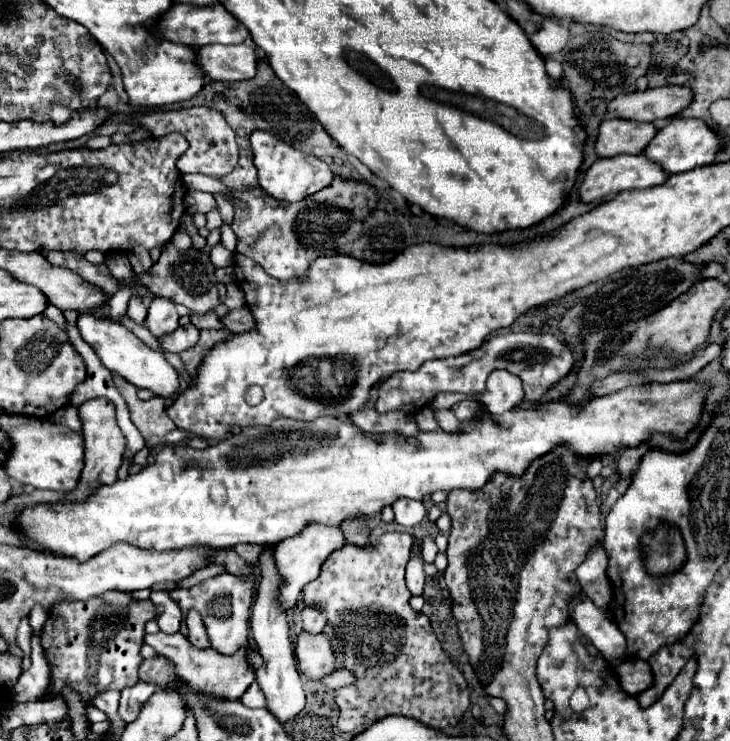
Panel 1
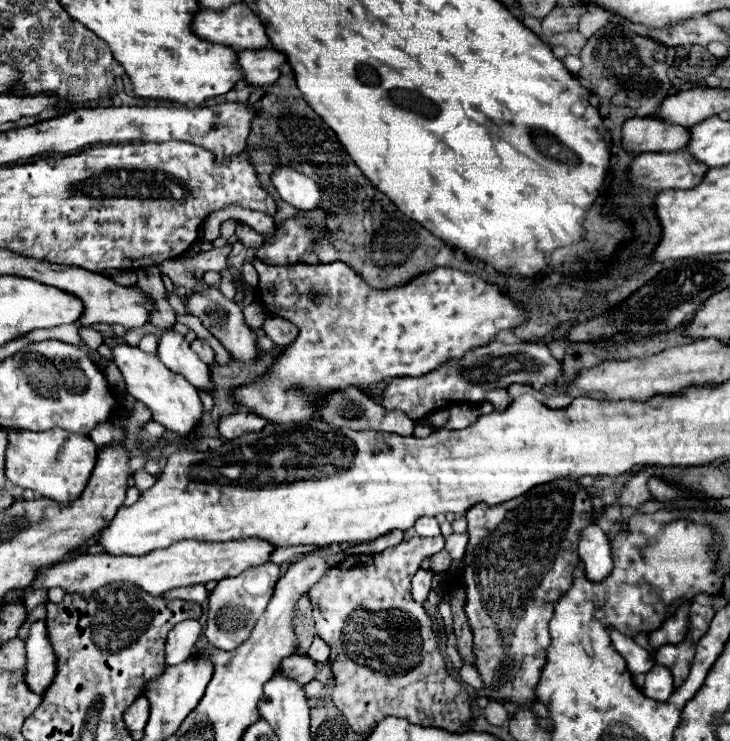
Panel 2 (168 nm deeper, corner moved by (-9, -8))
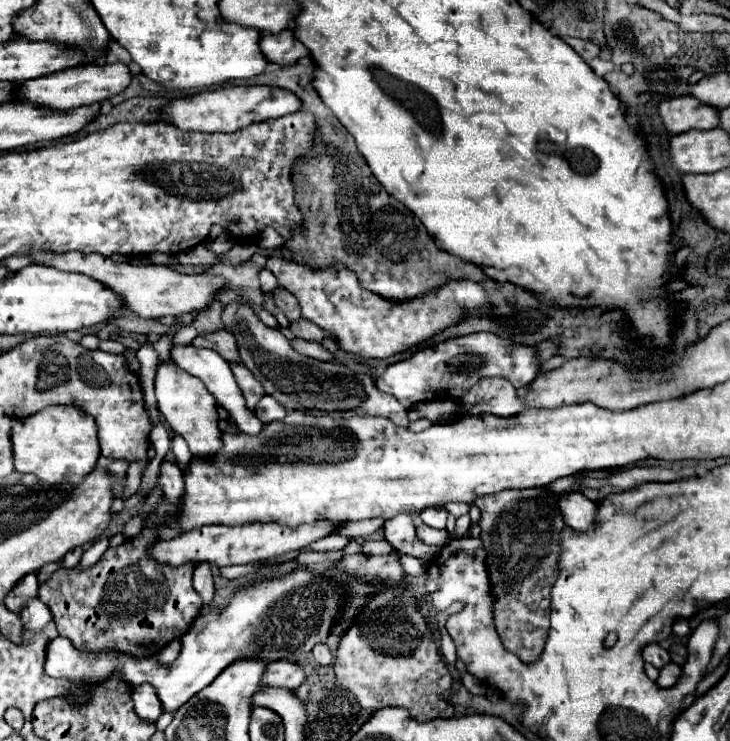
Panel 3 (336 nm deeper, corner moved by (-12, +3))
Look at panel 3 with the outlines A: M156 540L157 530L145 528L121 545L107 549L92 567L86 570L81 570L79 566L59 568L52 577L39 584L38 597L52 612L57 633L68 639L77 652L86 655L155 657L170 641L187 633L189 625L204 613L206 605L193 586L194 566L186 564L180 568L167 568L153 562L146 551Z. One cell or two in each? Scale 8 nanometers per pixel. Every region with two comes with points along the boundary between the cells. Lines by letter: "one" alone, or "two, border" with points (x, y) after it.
A: one

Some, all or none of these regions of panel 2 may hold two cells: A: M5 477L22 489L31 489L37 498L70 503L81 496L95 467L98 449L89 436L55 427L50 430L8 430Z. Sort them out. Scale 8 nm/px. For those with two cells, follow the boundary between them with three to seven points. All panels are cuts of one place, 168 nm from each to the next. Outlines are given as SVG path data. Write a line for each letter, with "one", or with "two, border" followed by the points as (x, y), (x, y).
A: one

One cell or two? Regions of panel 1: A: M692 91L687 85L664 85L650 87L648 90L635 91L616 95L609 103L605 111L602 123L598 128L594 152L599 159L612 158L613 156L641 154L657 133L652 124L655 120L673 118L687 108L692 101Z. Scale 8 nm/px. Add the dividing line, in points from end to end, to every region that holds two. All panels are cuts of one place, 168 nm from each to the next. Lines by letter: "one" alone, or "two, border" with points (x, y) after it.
A: two, border (606, 117), (615, 116), (651, 123)

